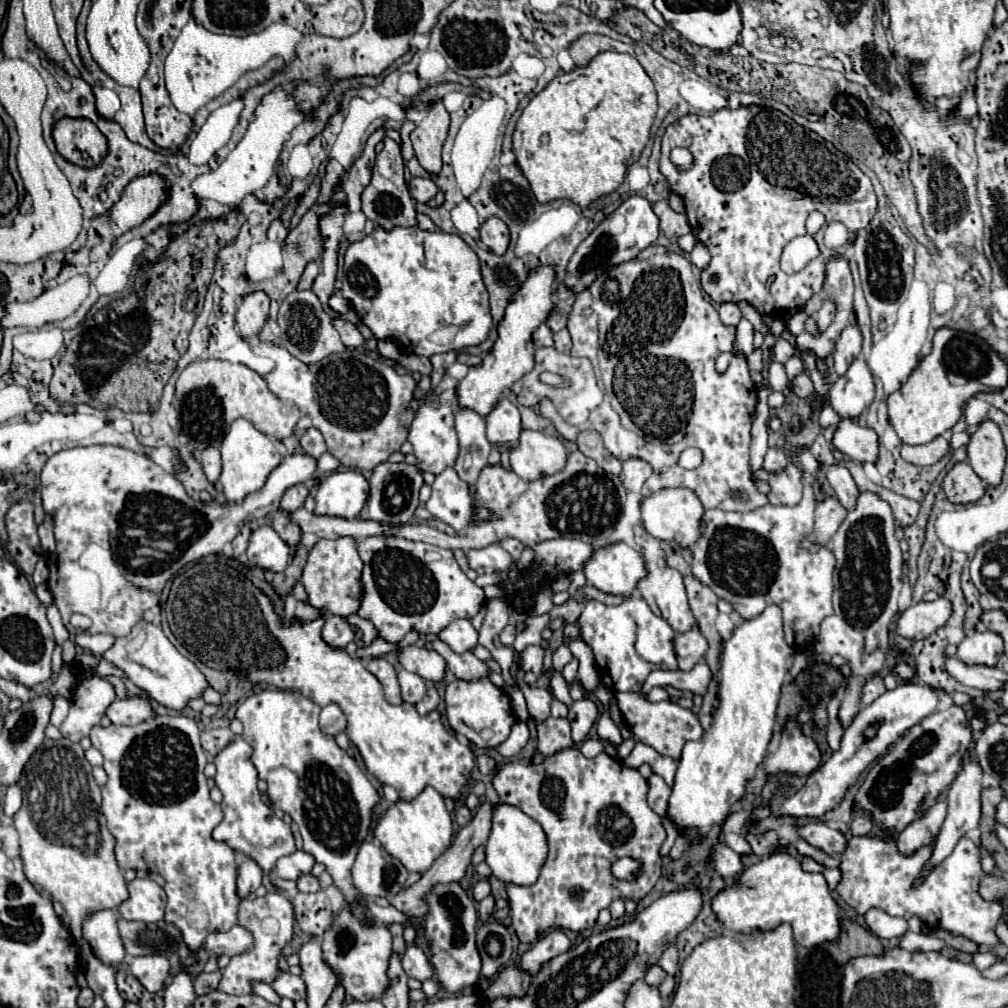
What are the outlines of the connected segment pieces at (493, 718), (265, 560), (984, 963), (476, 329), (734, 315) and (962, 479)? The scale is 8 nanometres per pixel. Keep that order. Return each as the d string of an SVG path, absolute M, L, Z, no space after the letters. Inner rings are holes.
M480 678L480 680L454 680L446 686L446 718L448 724L470 738L470 742L474 742L480 748L496 748L498 744L502 744L508 734L512 724L516 722L516 716L512 714L510 708L510 700L506 696L504 690L500 690L498 686L494 686L488 678ZM482 730L490 730L492 738L484 740L480 736Z
M260 526L252 532L248 542L248 560L258 568L282 572L290 562L290 546L272 530L272 526Z
M976 952L972 964L974 964L978 970L984 970L984 968L992 966L994 962L996 962L996 956L994 956L992 952Z
M382 226L374 228L372 234L350 244L346 250L342 296L376 338L394 340L404 352L420 350L420 356L428 358L464 346L476 346L486 340L492 328L488 292L480 278L478 256L458 234L446 234L442 230L428 232L418 226L394 226L392 230L384 230Z
M732 302L722 304L718 312L720 312L720 320L722 320L726 326L738 326L738 322L740 322L740 318L742 318L740 308L738 308L736 304L732 304Z
M956 462L948 470L942 482L942 490L946 492L946 498L950 502L958 502L958 504L976 502L986 492L980 476L970 468L968 462Z

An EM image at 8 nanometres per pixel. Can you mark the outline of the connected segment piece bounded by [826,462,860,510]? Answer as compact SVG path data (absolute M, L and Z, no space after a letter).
M838 462L832 464L832 466L826 466L826 478L828 478L830 486L834 488L838 500L842 502L842 506L846 510L852 510L860 490L858 490L852 474L848 472L848 468L844 464L838 464Z

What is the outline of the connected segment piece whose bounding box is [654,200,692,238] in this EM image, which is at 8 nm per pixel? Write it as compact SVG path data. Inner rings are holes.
M668 200L654 202L654 212L656 212L656 216L660 218L660 230L664 230L668 238L672 238L672 236L682 236L682 234L690 234L690 232L692 232L686 214L674 212L674 210L670 208Z

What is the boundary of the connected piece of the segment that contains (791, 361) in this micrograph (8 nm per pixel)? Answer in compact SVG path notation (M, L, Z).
M792 356L792 358L788 358L788 362L784 364L786 366L786 372L788 372L788 380L792 380L798 372L802 372L802 368L804 368L804 364L802 364L802 360L800 360L800 356Z

